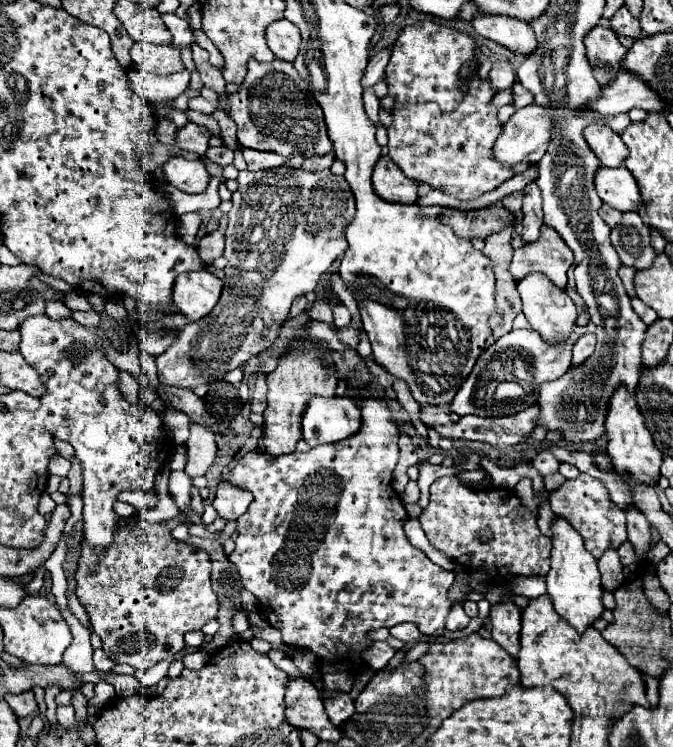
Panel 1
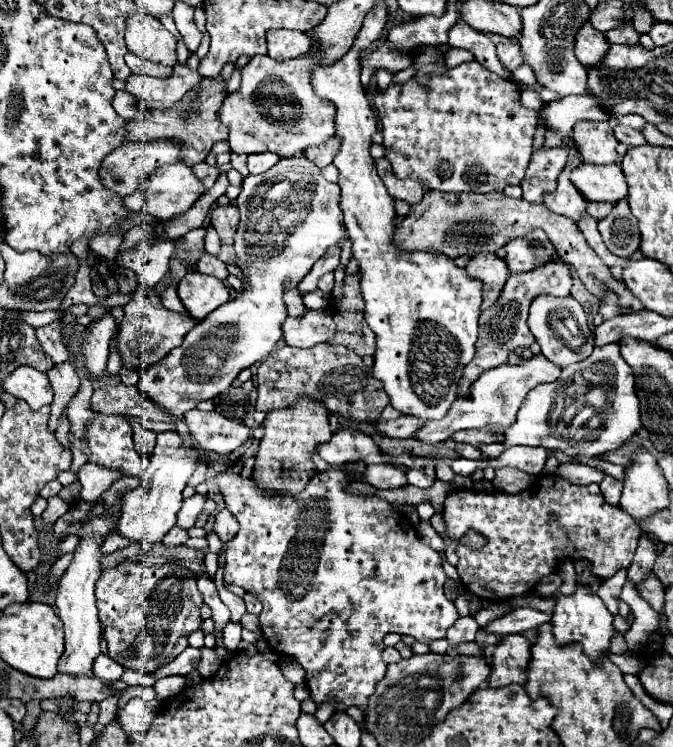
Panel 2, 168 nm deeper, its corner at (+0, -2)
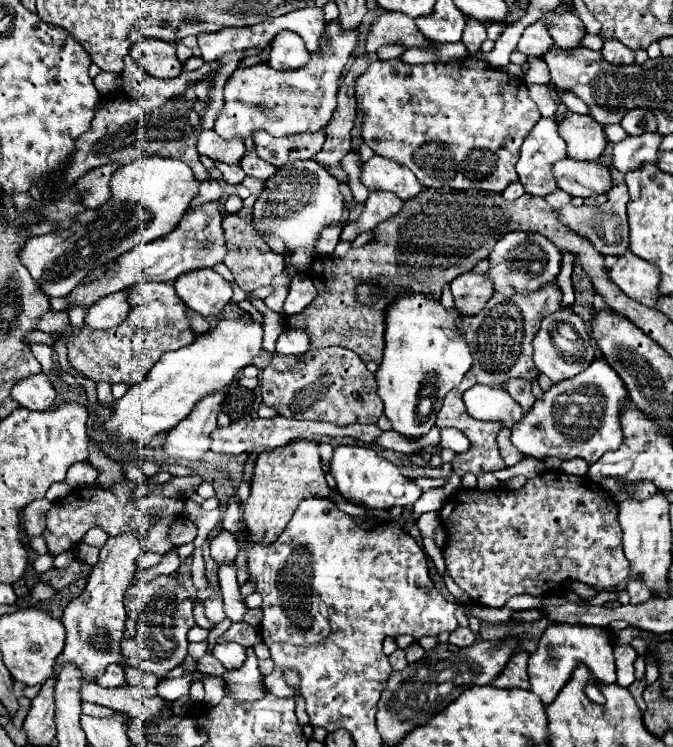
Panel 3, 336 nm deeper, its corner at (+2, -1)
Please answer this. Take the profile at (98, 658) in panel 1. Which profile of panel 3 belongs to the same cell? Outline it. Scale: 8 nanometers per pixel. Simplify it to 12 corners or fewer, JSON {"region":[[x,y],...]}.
{"region":[[110,664],[96,678],[100,686],[122,686],[124,668]]}

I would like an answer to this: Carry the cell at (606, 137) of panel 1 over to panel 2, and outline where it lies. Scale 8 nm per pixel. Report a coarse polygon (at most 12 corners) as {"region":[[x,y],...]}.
{"region":[[578,121],[572,143],[584,163],[616,163],[610,121]]}

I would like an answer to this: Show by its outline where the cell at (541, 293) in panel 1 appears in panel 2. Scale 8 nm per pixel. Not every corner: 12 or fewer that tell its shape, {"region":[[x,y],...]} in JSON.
{"region":[[540,295],[528,327],[560,369],[592,355],[594,335],[574,297]]}

